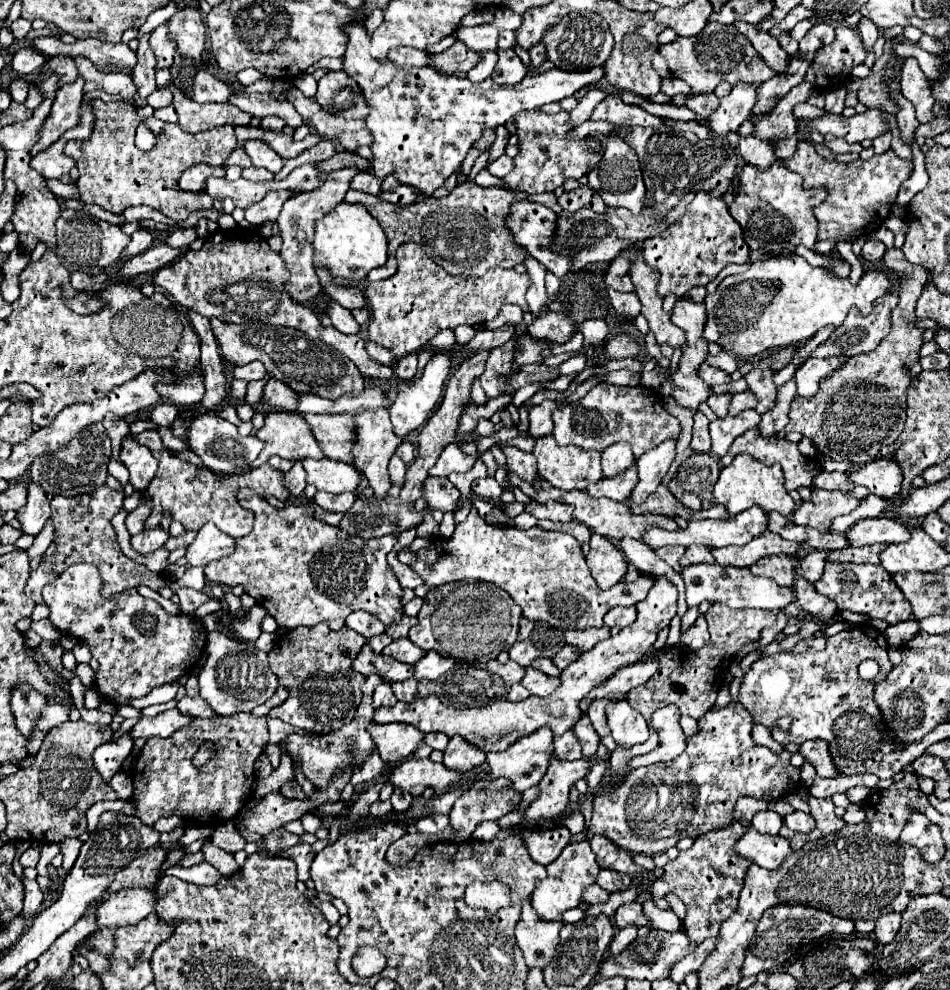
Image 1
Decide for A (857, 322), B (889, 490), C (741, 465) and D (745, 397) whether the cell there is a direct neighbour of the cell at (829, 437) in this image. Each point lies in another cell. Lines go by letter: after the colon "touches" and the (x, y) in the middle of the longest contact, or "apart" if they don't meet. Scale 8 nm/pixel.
A: touches (884, 338)
B: touches (865, 463)
C: apart
D: apart

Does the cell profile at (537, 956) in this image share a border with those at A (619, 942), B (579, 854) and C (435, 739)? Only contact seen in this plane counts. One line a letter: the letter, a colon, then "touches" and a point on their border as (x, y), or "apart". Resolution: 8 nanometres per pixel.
A: apart
B: touches (539, 917)
C: apart

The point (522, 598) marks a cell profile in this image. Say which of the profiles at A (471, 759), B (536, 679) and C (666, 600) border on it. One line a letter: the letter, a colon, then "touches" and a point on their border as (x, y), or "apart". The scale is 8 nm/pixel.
A: apart
B: apart
C: touches (647, 593)

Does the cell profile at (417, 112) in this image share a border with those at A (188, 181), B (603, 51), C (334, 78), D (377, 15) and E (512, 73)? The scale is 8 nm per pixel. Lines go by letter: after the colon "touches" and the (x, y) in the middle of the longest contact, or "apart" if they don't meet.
A: apart
B: touches (577, 71)
C: touches (362, 92)
D: touches (365, 29)
E: touches (507, 84)

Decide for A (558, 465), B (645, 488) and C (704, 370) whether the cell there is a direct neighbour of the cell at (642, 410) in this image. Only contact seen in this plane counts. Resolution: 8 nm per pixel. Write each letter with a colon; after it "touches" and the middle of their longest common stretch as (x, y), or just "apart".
A: touches (574, 445)
B: touches (654, 446)
C: apart

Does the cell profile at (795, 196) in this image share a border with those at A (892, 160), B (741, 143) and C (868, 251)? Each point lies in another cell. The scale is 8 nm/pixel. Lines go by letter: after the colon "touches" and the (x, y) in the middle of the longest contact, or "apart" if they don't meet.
A: touches (809, 188)
B: touches (759, 167)
C: apart

